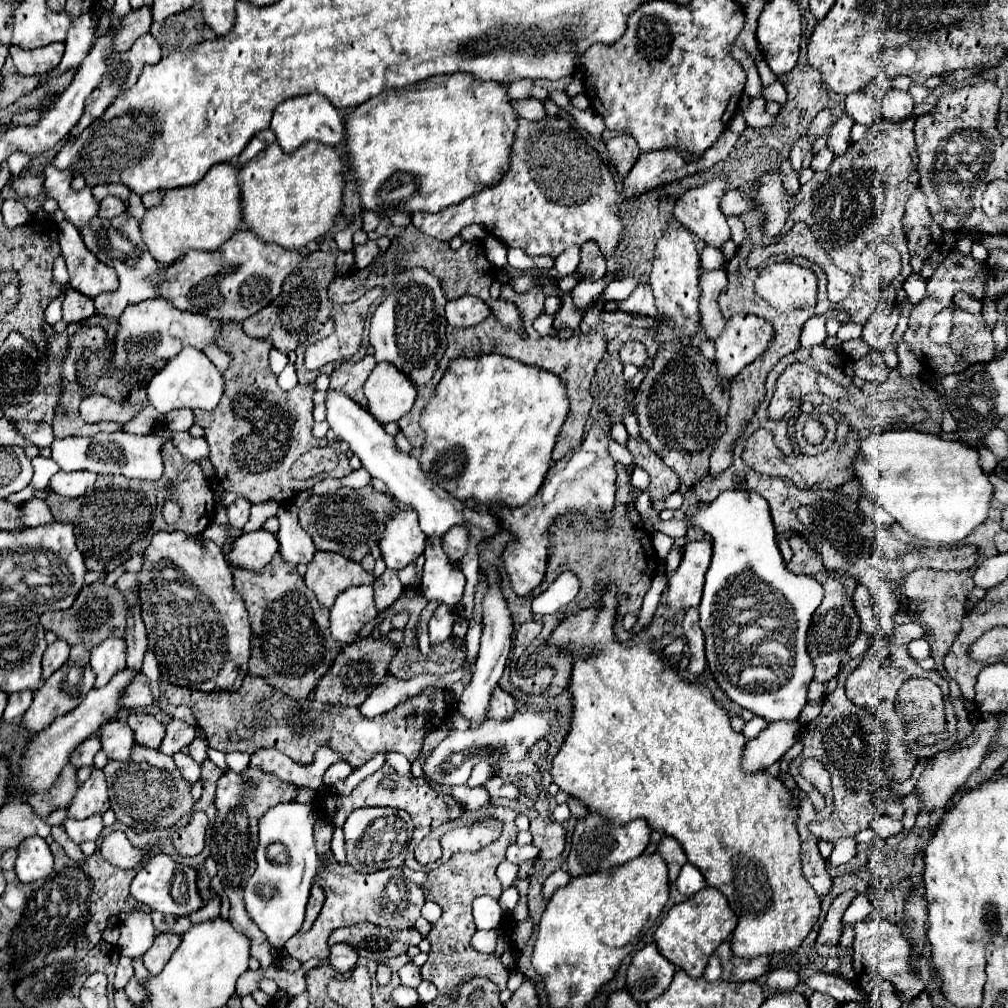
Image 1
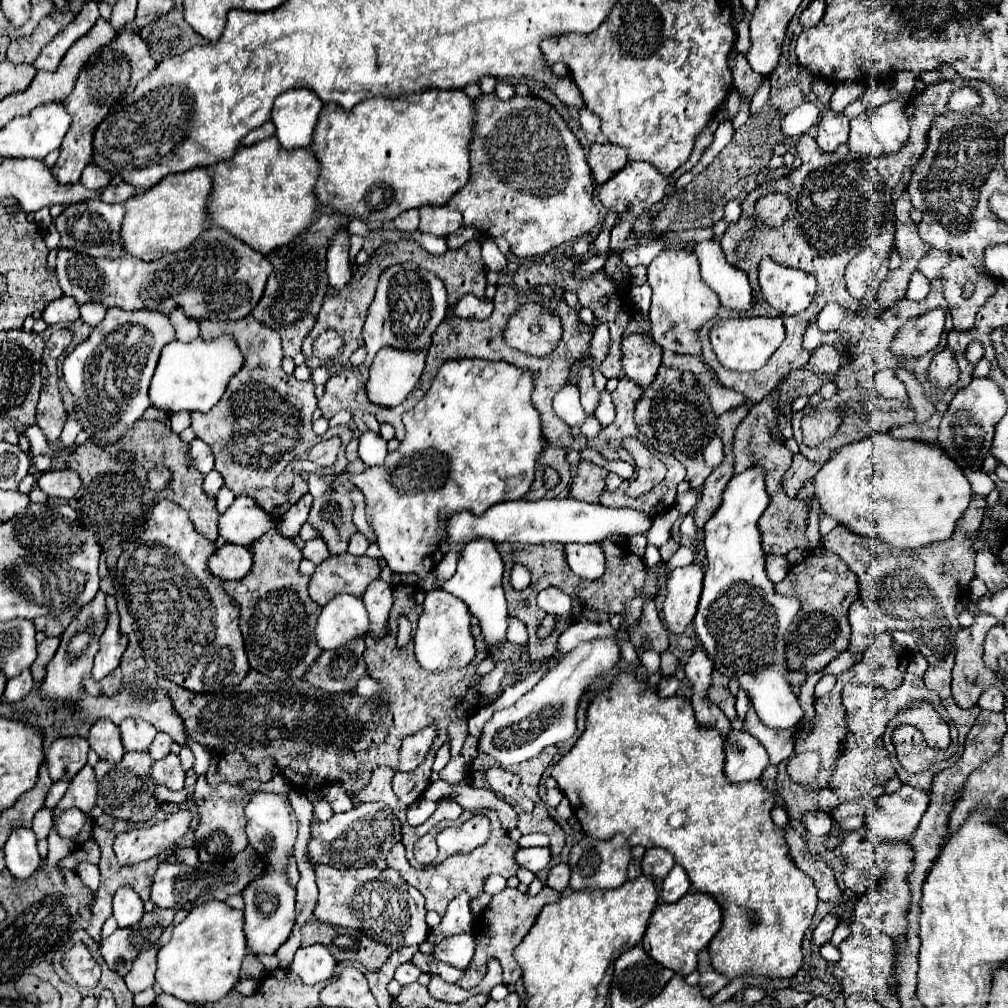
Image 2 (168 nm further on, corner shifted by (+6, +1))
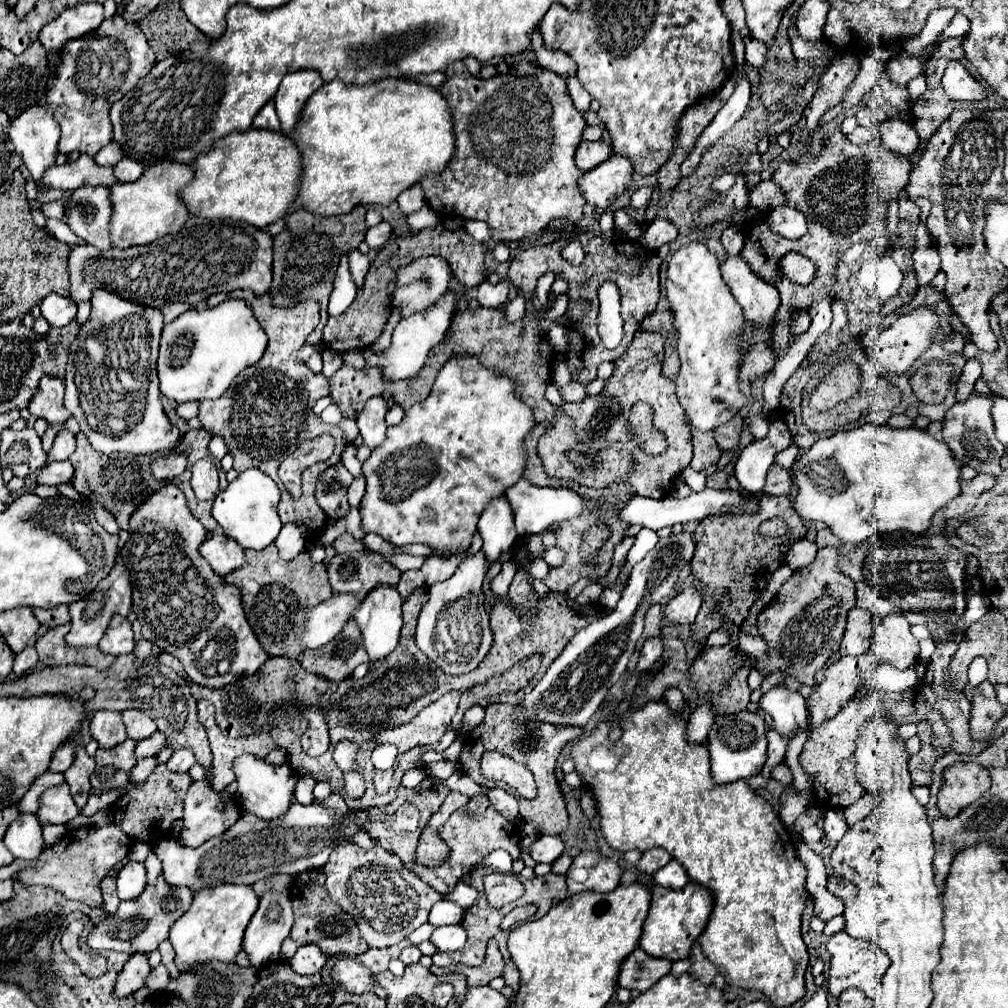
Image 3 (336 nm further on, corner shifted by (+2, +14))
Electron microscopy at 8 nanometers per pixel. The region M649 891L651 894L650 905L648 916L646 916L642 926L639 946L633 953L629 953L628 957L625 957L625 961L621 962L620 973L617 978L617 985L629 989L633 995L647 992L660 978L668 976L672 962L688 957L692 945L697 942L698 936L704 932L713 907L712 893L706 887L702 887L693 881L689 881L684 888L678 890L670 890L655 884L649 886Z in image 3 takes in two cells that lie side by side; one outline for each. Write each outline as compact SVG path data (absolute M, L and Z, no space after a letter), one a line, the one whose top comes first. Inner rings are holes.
M689 881L688 884L678 890L670 890L658 884L649 886L651 894L648 916L644 920L642 933L639 939L639 946L647 955L657 959L668 959L668 961L679 961L686 959L691 951L694 942L697 942L698 936L704 932L704 928L709 922L710 913L713 907L713 895L702 885Z
M638 946L633 953L625 957L621 962L617 985L629 989L633 995L645 993L659 981L668 976L672 967L672 961L657 959Z

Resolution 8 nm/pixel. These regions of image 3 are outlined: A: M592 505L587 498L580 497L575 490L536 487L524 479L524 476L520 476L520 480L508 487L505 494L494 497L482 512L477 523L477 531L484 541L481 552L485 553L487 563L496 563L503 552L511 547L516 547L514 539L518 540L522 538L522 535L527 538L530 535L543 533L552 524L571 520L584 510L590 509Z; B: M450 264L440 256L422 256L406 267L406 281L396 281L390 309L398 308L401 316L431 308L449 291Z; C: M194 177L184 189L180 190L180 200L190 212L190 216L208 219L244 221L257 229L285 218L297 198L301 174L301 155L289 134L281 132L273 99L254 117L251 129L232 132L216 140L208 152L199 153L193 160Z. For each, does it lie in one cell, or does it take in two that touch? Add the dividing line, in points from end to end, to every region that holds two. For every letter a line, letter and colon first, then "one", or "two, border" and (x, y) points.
A: two, border (505, 494), (512, 509), (512, 519), (518, 538)
B: one
C: two, border (251, 128), (265, 128), (280, 132)

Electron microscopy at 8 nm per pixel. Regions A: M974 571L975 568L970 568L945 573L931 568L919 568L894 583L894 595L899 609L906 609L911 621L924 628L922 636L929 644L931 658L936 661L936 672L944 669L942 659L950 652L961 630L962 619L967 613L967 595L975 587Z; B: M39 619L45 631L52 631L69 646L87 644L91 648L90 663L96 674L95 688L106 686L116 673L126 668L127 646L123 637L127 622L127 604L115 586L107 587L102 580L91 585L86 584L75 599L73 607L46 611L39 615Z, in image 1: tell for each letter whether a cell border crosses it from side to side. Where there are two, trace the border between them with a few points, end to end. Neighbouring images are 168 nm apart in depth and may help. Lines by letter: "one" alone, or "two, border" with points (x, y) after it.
A: one
B: two, border (122, 638), (109, 636), (91, 648)

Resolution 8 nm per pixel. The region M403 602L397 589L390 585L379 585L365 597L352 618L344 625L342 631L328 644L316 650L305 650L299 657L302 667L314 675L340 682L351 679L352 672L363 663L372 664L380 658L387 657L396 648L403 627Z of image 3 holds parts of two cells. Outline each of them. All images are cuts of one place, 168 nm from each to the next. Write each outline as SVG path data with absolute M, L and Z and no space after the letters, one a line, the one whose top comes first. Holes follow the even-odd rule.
M379 585L372 589L365 597L356 612L352 614L360 632L369 664L387 657L396 648L403 627L403 614L401 611L403 602L397 589L390 585Z
M354 618L348 620L332 641L320 649L303 651L299 660L308 673L334 682L351 679L357 665L369 663L362 634Z

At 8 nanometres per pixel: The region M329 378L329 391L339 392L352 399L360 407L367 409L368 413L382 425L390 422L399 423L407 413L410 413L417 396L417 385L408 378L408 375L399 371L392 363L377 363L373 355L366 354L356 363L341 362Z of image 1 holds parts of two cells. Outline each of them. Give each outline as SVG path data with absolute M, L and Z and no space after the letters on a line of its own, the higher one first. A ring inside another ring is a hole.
M368 354L356 361L356 363L350 361L341 362L329 375L329 391L344 394L345 397L355 401L363 409L367 409L367 399L363 386L376 364L377 361L374 360L374 356Z
M388 362L376 364L363 390L368 413L382 425L399 423L410 413L417 396L417 385Z

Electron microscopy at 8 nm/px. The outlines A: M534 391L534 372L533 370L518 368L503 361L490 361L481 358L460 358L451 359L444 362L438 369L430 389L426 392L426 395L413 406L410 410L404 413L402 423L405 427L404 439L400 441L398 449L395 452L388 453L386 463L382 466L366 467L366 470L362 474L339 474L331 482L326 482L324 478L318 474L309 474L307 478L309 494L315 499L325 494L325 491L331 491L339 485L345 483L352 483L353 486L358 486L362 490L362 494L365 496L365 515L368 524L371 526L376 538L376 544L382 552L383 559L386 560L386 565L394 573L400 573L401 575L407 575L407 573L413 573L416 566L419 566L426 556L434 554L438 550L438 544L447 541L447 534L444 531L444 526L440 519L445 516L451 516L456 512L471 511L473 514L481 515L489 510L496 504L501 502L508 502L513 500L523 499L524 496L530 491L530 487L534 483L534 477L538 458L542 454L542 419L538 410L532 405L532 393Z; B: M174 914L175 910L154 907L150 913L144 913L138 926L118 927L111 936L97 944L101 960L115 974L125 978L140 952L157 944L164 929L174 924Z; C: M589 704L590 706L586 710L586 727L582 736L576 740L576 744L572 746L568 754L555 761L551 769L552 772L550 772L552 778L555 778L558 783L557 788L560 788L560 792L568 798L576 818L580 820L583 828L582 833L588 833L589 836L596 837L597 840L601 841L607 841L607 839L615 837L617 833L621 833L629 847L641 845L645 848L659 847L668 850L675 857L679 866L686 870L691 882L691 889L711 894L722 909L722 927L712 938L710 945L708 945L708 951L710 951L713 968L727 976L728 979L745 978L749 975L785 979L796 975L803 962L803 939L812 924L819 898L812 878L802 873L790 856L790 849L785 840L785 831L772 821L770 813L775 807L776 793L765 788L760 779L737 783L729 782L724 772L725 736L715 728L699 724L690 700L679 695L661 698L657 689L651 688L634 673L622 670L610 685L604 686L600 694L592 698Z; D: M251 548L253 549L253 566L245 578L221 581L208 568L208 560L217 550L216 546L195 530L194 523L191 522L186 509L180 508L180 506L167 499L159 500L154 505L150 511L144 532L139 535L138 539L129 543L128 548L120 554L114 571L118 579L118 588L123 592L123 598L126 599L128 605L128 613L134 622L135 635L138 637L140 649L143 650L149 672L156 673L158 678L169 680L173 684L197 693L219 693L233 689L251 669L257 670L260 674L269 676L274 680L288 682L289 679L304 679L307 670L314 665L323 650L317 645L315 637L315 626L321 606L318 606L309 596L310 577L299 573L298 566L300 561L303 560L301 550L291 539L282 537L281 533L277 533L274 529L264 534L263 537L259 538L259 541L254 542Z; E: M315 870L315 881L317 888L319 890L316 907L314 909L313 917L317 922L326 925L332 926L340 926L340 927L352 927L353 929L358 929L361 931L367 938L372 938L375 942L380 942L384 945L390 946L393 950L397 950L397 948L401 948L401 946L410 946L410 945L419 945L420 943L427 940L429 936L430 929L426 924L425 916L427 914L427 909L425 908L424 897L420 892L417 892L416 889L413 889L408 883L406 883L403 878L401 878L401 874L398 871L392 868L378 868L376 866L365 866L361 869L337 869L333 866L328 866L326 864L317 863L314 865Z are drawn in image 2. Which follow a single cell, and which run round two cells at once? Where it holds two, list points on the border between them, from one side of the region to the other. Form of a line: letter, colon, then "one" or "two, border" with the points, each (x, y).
A: one
B: one
C: one
D: two, border (223, 581), (223, 589), (238, 604), (239, 630), (251, 668)
E: one

